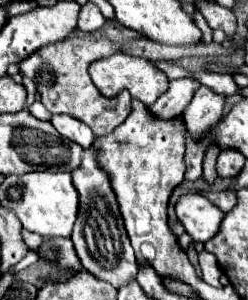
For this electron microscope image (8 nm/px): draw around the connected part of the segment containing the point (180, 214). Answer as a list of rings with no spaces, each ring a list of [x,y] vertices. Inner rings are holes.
[[[195,193],[181,195],[175,205],[175,213],[191,239],[201,243],[205,243],[209,237],[213,237],[213,233],[217,233],[221,219],[225,217],[217,205]]]

